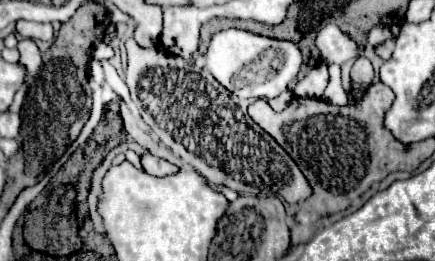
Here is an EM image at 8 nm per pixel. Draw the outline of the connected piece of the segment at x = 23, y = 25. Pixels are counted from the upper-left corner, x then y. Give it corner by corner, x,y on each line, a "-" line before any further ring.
18,20
16,22
16,34
30,40
54,40
54,32
50,24
40,24
32,20

